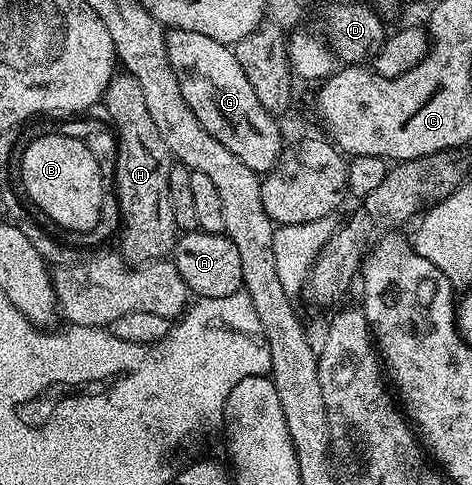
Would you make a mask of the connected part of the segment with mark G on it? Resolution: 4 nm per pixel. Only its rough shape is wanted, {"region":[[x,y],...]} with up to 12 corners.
{"region":[[168,29],[164,43],[198,123],[269,173],[279,120],[229,46]]}

